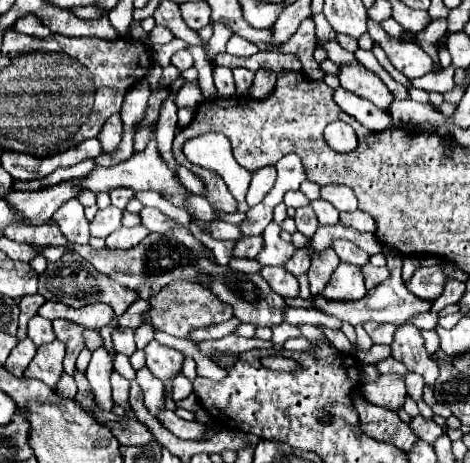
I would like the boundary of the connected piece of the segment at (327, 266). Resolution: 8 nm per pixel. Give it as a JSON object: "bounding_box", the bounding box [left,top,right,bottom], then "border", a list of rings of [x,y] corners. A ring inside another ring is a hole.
{"bounding_box":[307,249,341,295],"border":[[[329,249],[329,251],[323,251],[321,255],[317,255],[317,259],[311,261],[311,267],[307,271],[307,277],[309,277],[309,283],[311,283],[311,293],[317,295],[323,291],[323,287],[327,285],[329,277],[335,273],[337,265],[341,261],[337,259],[335,251]]]}

